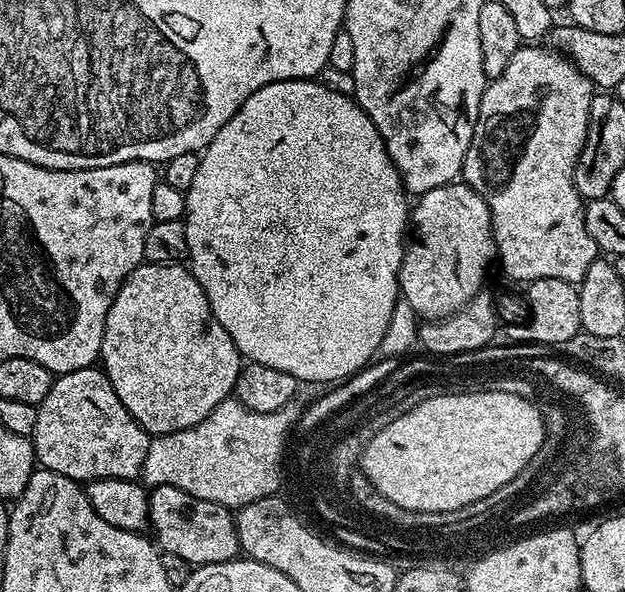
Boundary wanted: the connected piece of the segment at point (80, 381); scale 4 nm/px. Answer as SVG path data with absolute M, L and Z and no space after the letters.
M87 366L84 370L58 375L49 388L49 396L39 403L36 414L33 445L35 461L42 469L52 470L80 484L102 478L138 479L142 475L152 435L143 430L133 416L129 416L125 404L117 400L117 392L113 392L113 384L109 384L102 369Z

